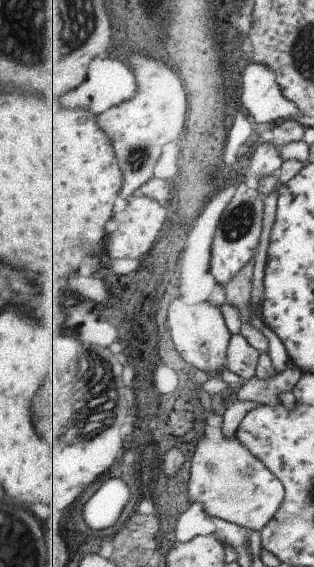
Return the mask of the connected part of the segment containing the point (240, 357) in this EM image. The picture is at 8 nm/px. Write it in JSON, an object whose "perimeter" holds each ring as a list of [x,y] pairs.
{"perimeter":[[[241,332],[232,335],[229,342],[228,370],[242,376],[245,380],[252,379],[256,376],[259,356],[260,352]]]}

